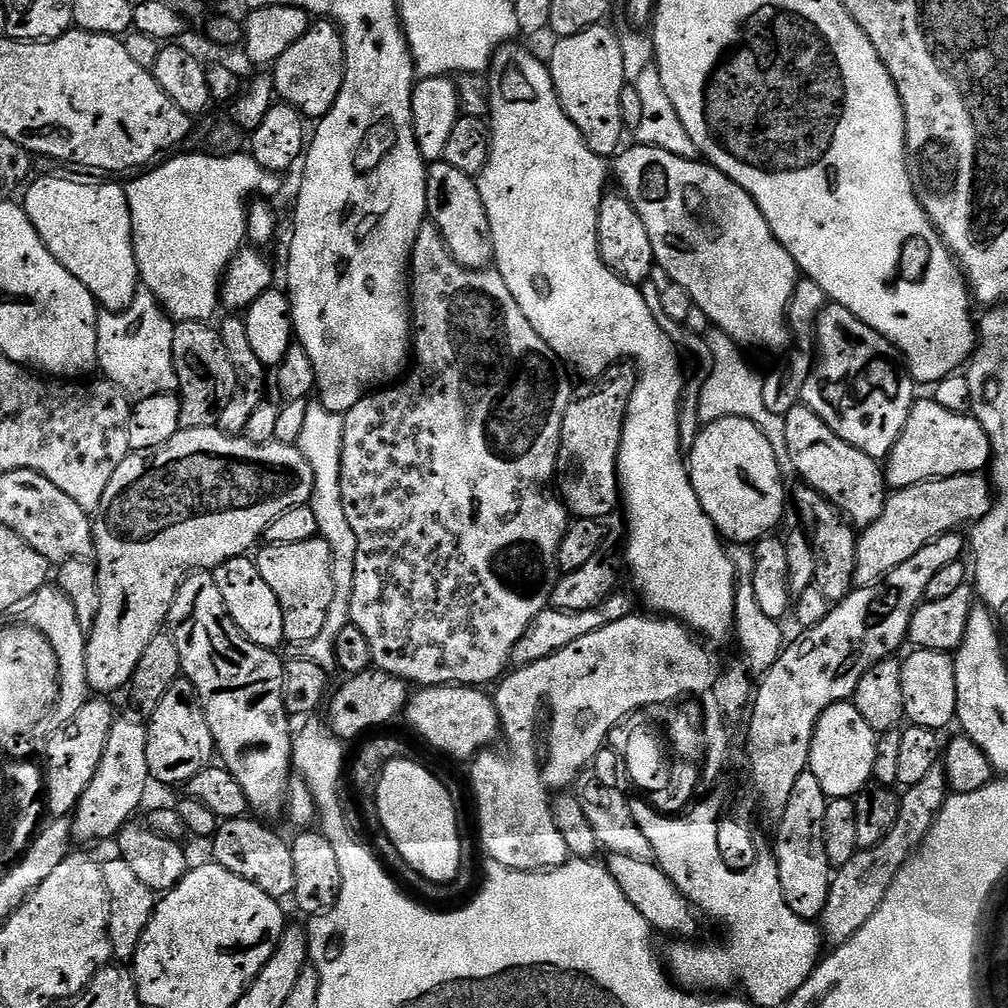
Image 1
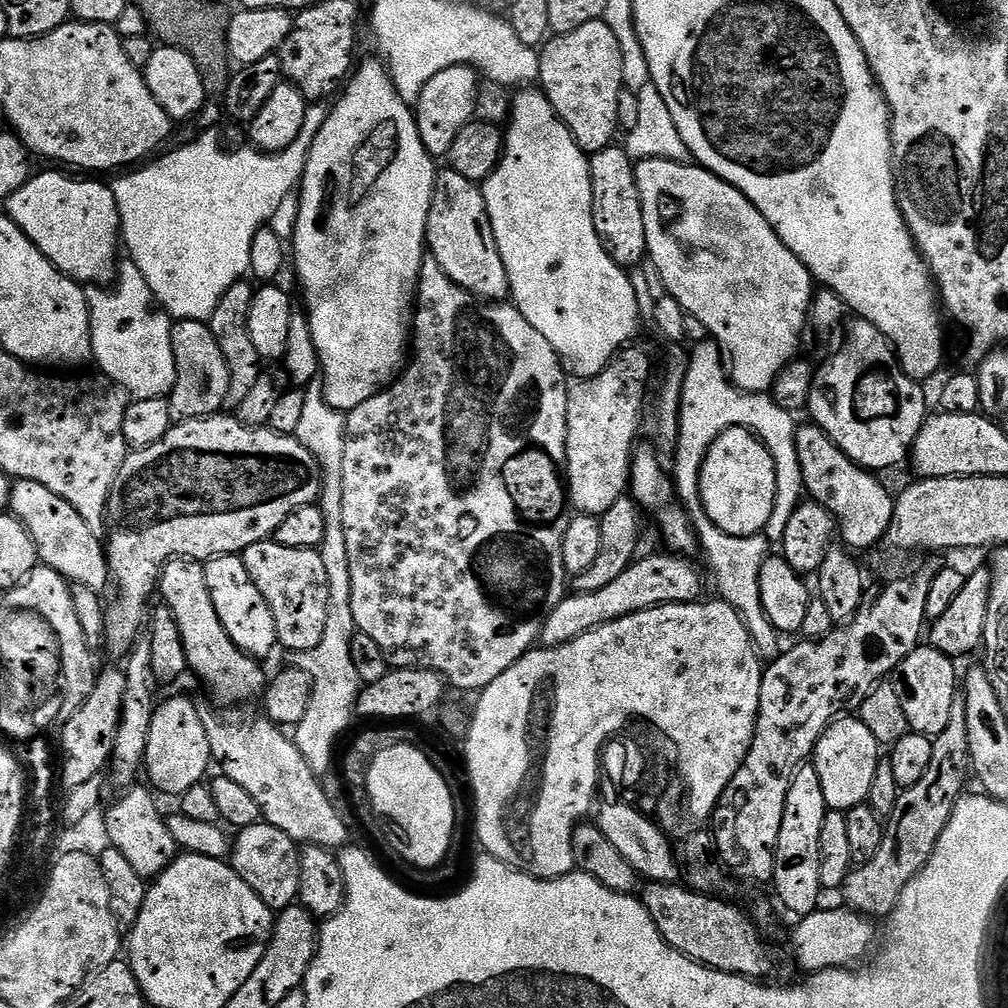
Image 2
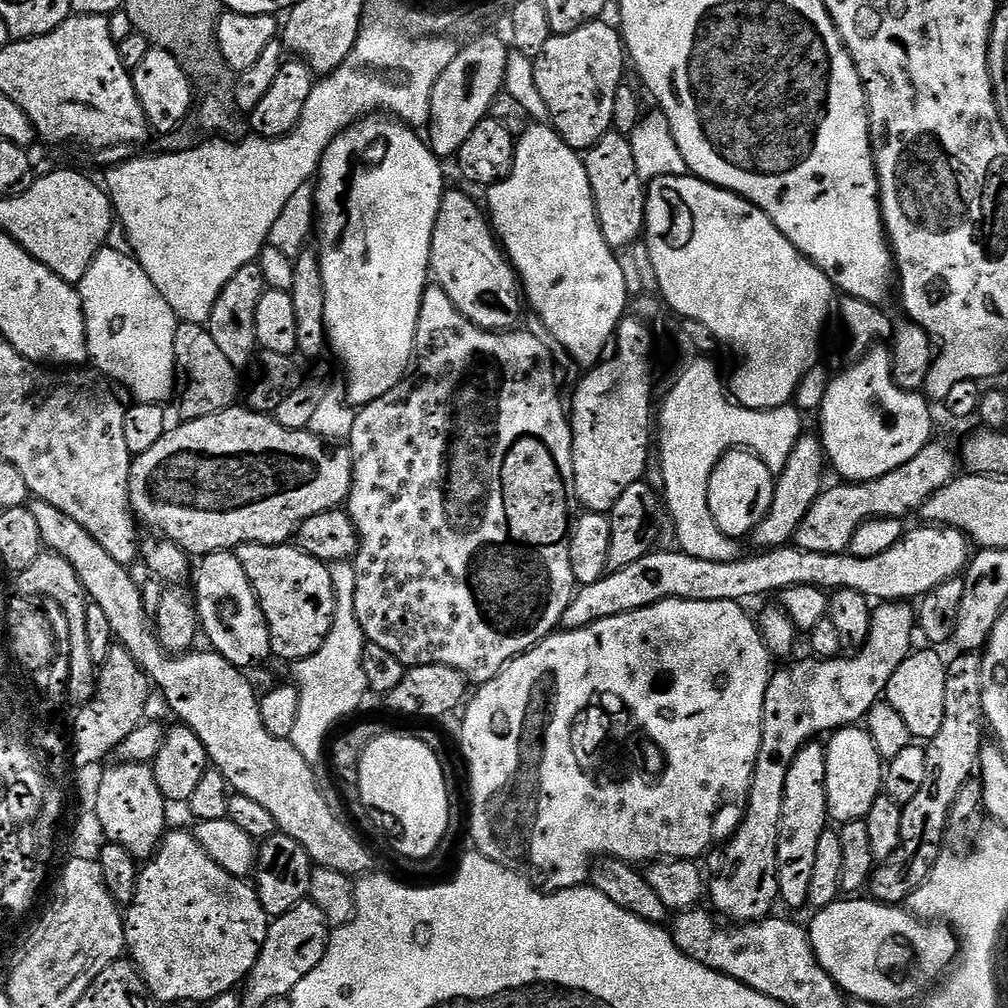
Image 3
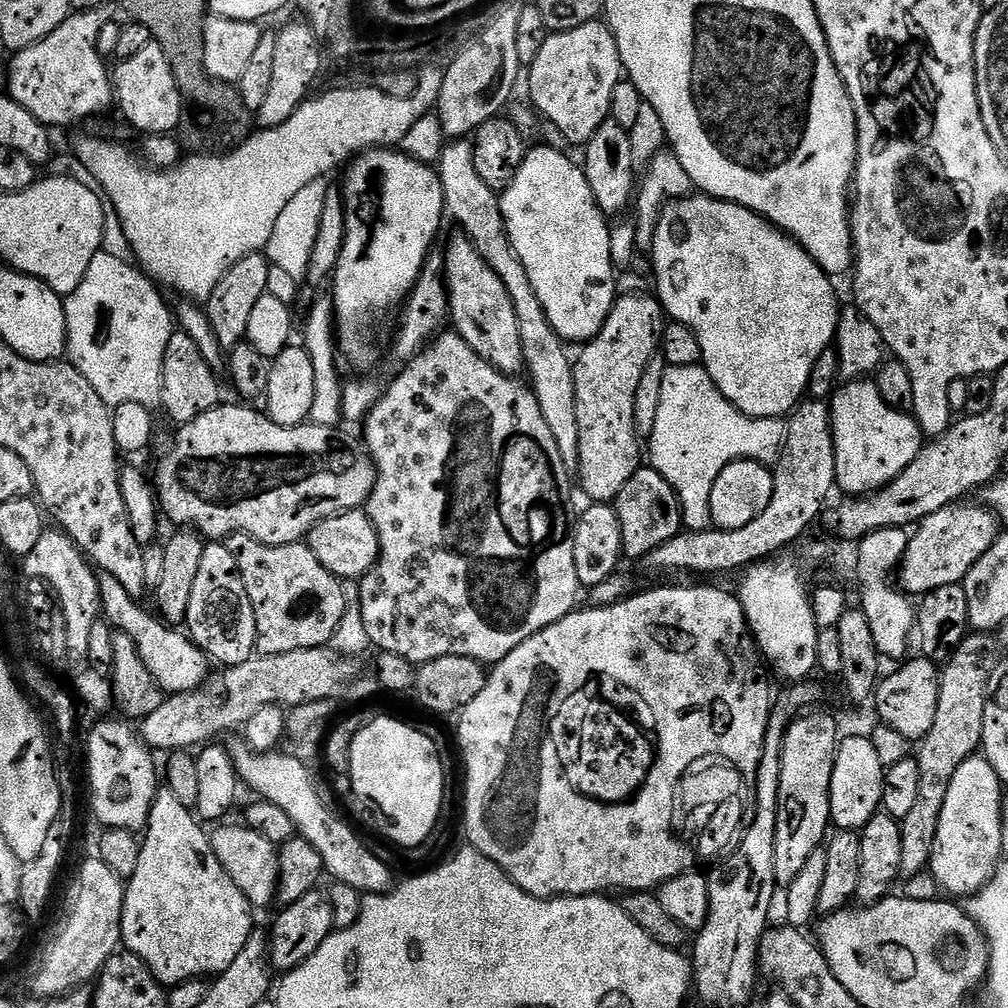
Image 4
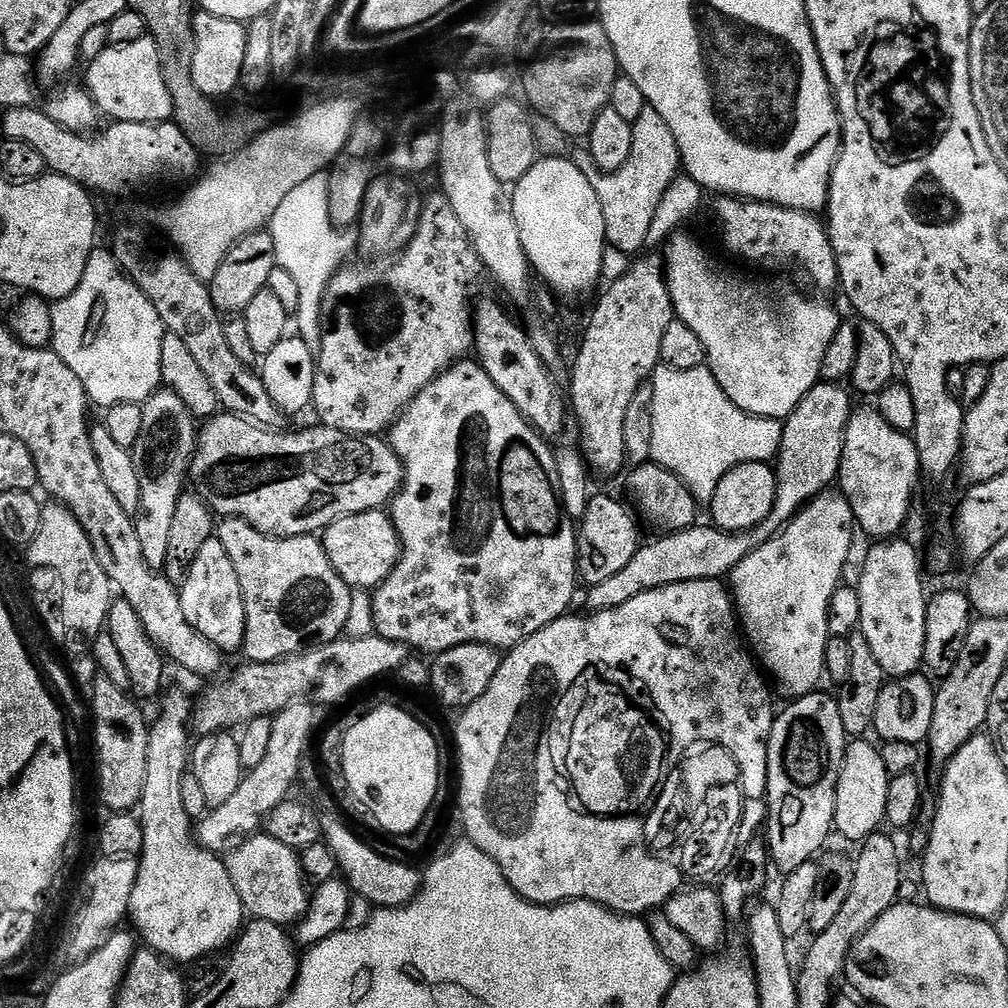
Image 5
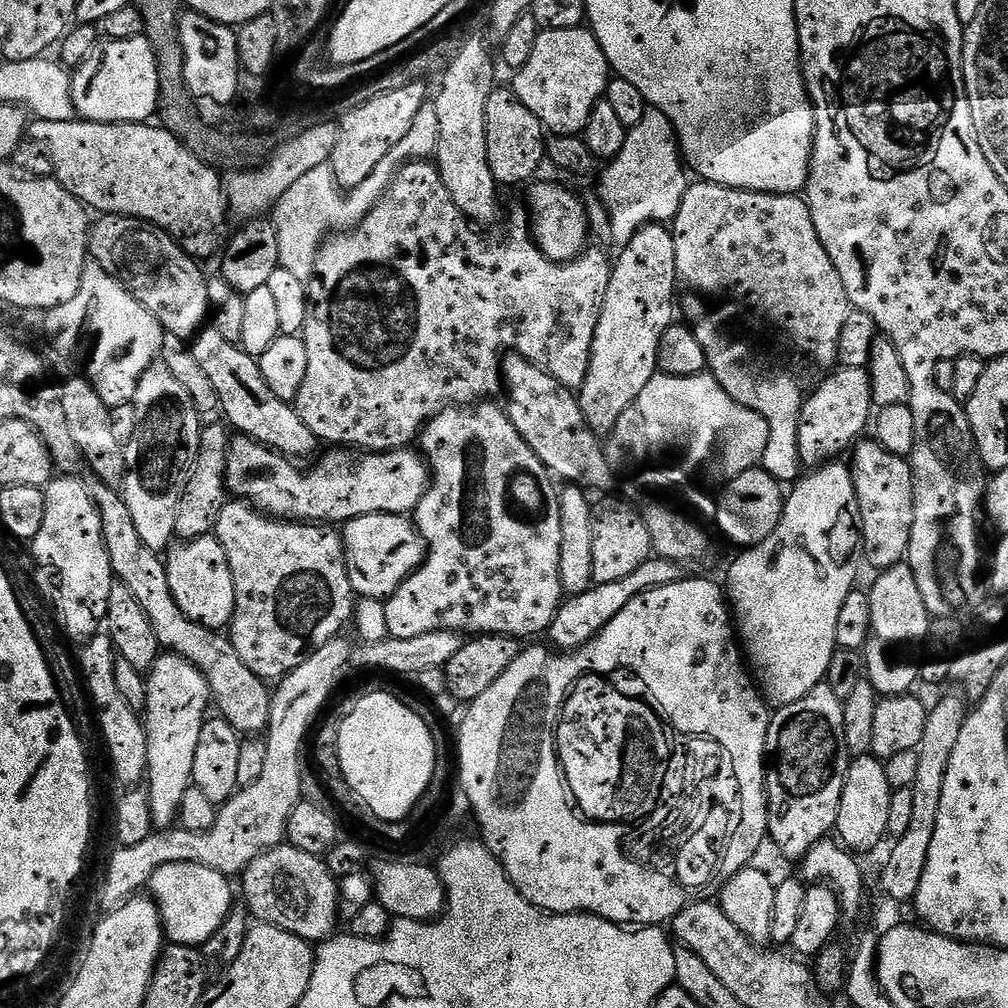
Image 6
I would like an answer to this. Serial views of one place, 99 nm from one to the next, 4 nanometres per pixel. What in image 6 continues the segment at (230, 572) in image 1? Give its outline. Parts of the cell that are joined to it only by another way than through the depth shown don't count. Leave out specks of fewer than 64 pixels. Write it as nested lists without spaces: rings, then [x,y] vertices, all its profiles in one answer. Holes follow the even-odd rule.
[[[215,535],[180,542],[168,548],[166,567],[174,602],[182,606],[186,618],[213,630],[224,630],[231,625],[236,605],[234,578],[230,574],[230,562],[226,562],[226,550],[222,550]]]

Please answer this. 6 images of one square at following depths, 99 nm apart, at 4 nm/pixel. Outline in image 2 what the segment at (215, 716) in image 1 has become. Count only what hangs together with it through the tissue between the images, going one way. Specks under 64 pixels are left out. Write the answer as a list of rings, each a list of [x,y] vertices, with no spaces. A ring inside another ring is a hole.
[[[177,558],[169,560],[164,569],[160,571],[160,582],[158,585],[159,595],[164,595],[163,603],[174,614],[178,622],[178,630],[182,630],[182,646],[186,650],[188,667],[202,683],[208,687],[208,692],[217,700],[215,703],[228,704],[224,706],[244,706],[247,700],[252,700],[261,695],[266,687],[266,675],[259,659],[248,656],[241,648],[234,646],[230,634],[226,634],[226,626],[218,618],[218,610],[214,610],[214,601],[210,599],[210,590],[206,586],[206,574],[204,564],[198,560]]]

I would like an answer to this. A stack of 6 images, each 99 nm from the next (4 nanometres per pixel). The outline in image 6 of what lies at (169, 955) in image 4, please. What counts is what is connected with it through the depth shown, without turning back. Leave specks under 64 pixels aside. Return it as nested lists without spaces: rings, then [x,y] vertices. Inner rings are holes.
[[[162,654],[156,665],[147,673],[148,697],[142,713],[148,751],[146,791],[150,798],[152,822],[157,829],[164,830],[177,823],[182,794],[193,787],[194,753],[198,737],[206,719],[204,711],[210,708],[212,692],[202,673],[186,658]],[[167,864],[153,874],[150,888],[155,893],[156,907],[164,923],[164,935],[171,943],[204,946],[226,921],[234,905],[229,877],[218,870],[197,864]]]

